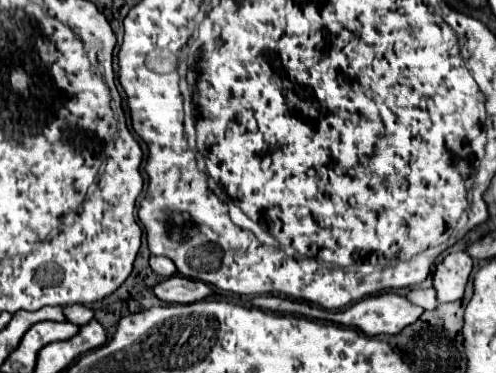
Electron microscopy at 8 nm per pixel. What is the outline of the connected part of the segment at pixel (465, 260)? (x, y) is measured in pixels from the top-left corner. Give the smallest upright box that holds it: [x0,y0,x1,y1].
[433,251,473,301]

